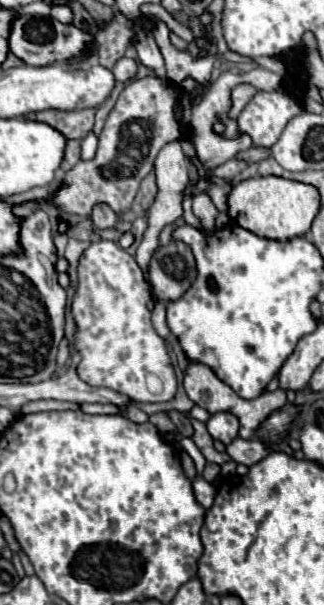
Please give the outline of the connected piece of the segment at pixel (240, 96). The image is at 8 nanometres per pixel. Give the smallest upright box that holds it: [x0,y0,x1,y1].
[229,83,257,117]

